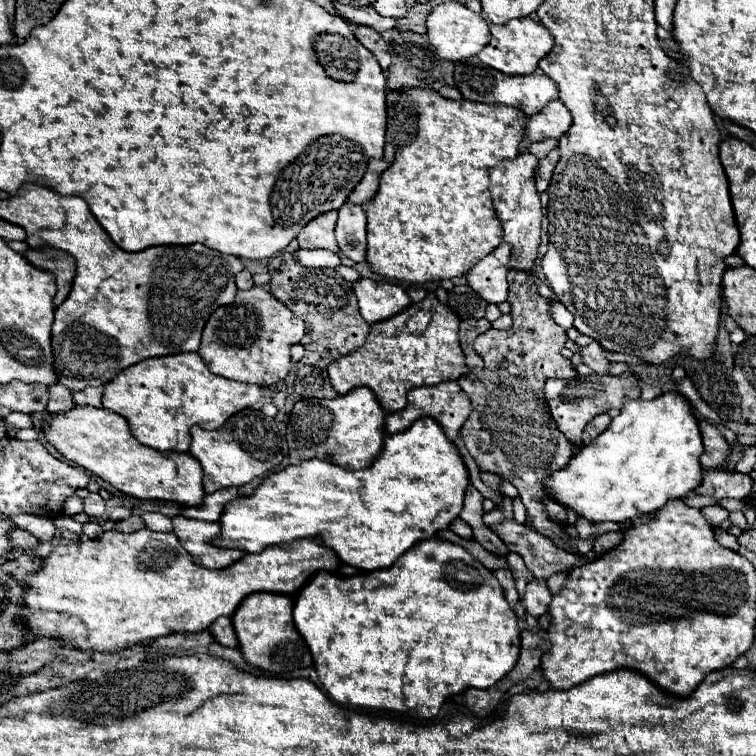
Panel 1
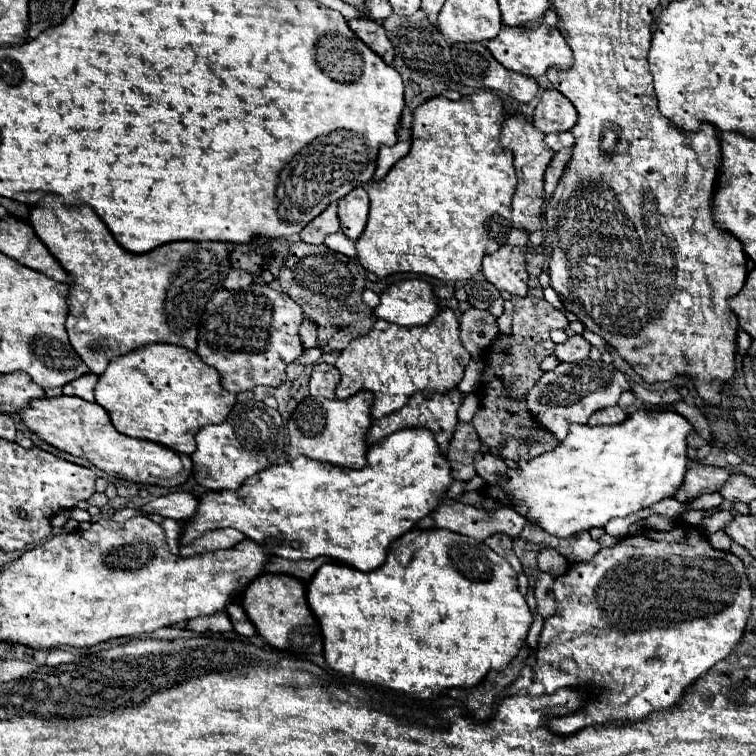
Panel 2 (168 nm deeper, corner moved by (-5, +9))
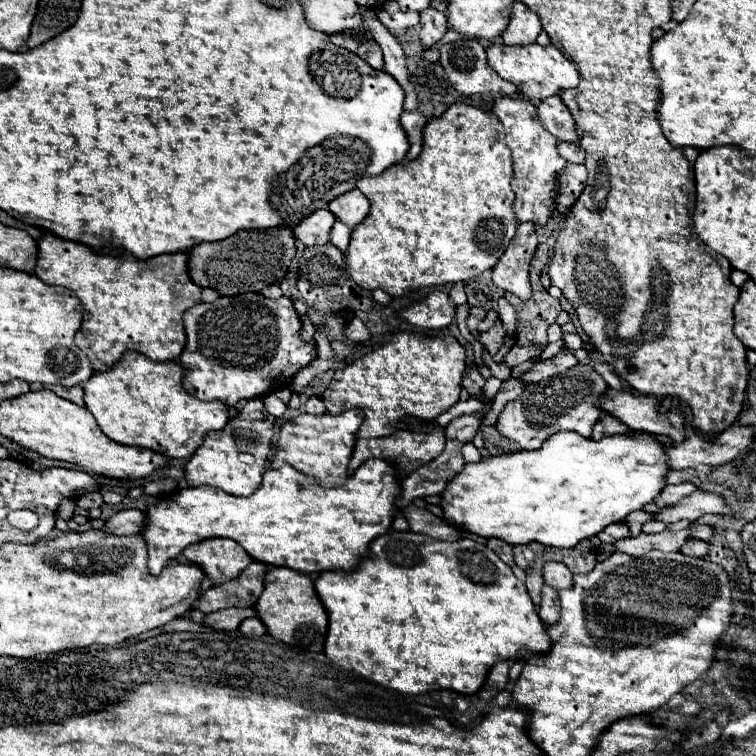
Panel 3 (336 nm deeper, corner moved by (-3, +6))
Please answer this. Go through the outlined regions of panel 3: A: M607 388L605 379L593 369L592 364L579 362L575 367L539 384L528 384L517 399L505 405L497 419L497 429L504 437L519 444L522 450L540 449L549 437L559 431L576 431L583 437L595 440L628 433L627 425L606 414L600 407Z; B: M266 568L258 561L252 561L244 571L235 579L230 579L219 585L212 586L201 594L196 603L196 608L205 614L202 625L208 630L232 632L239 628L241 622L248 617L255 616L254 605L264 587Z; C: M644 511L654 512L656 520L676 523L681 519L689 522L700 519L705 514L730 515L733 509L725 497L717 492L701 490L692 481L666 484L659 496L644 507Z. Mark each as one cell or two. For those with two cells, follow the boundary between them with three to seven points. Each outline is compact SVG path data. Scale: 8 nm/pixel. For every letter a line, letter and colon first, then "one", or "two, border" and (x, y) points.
A: two, border (605, 414), (594, 423), (591, 430), (592, 437)
B: two, border (253, 607), (224, 607), (205, 614)
C: two, border (697, 487), (674, 504), (665, 506), (655, 513)

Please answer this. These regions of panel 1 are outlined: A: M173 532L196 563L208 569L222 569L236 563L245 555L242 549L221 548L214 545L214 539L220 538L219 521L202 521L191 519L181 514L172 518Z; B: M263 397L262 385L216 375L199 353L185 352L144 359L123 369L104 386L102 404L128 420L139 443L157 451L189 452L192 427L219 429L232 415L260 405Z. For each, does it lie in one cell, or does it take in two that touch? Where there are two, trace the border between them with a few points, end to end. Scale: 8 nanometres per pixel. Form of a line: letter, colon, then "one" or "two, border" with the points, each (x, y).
A: one
B: one

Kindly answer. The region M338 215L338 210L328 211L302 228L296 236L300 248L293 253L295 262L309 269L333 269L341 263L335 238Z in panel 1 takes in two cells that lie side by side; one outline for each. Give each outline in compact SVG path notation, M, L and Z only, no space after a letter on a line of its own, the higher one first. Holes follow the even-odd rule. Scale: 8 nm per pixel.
M332 210L312 219L296 236L300 248L339 253L339 245L335 238L338 215L338 210Z
M298 248L293 253L295 262L298 262L302 267L309 269L330 268L337 267L341 262L339 253L321 249L304 249Z

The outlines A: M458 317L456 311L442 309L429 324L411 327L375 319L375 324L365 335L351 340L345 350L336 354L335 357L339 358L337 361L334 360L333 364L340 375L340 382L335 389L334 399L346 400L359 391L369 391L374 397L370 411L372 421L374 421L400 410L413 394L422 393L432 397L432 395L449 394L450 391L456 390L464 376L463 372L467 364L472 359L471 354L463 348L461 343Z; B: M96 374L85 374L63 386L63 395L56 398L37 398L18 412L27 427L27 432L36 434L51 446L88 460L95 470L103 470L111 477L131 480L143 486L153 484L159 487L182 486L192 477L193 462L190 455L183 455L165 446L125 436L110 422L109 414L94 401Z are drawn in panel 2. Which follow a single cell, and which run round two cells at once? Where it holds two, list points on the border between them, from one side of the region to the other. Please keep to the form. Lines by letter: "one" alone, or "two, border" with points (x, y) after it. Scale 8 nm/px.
A: one
B: two, border (63, 395), (76, 395), (85, 400), (93, 401)

